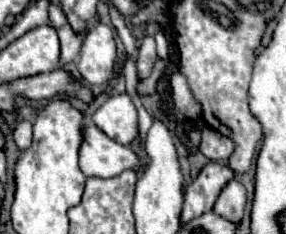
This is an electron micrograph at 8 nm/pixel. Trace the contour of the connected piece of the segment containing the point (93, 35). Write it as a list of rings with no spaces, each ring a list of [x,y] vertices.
[[[94,23],[84,37],[80,49],[78,71],[90,85],[102,85],[112,79],[116,63],[116,43],[112,29],[104,23]]]

